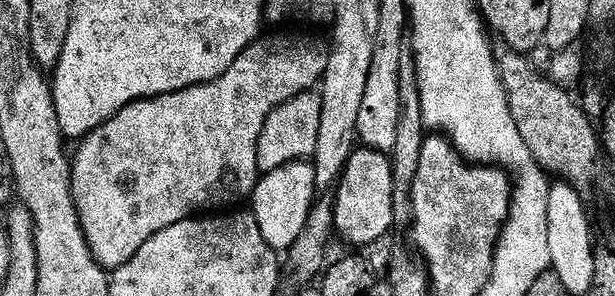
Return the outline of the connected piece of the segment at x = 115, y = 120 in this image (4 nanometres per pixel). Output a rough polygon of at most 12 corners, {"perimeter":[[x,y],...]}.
{"perimeter":[[267,36],[126,104],[71,181],[101,267],[252,195],[269,114],[328,41]]}

